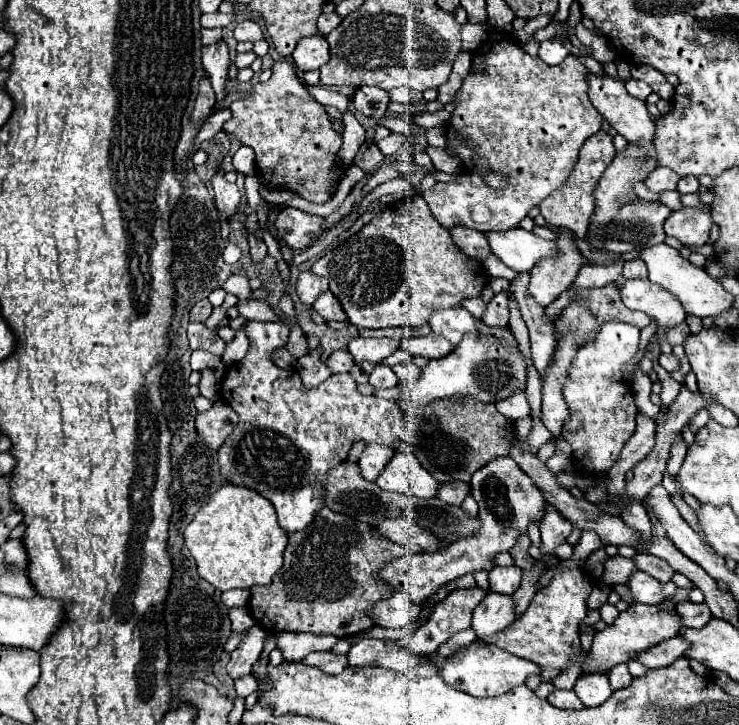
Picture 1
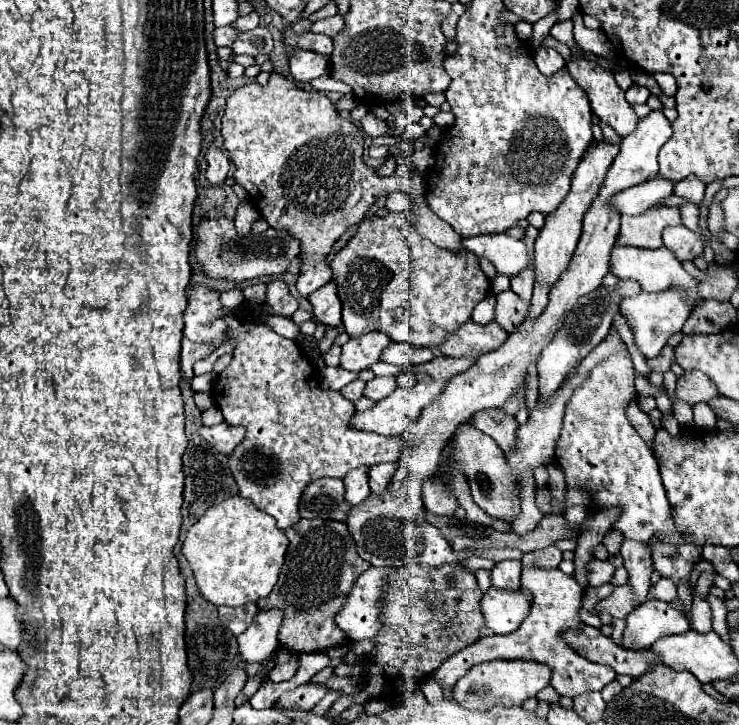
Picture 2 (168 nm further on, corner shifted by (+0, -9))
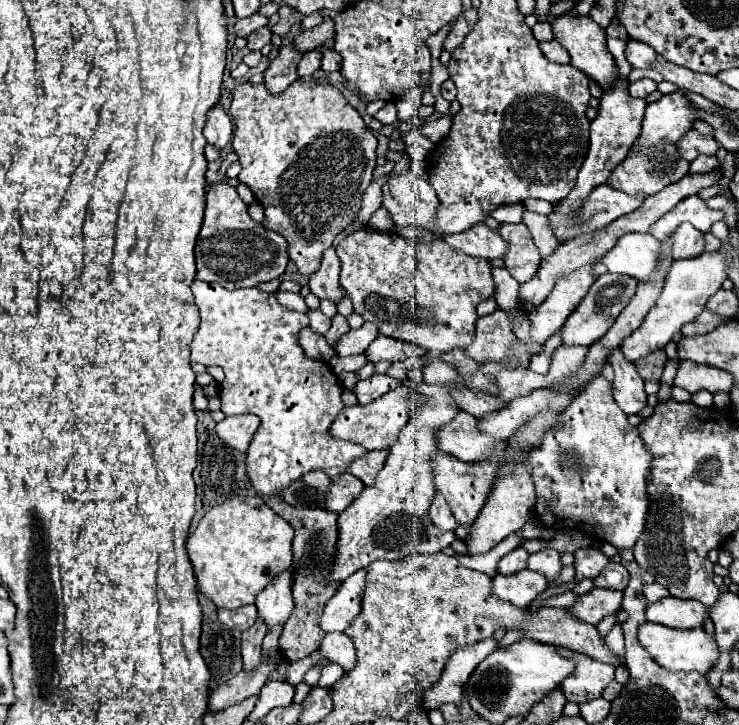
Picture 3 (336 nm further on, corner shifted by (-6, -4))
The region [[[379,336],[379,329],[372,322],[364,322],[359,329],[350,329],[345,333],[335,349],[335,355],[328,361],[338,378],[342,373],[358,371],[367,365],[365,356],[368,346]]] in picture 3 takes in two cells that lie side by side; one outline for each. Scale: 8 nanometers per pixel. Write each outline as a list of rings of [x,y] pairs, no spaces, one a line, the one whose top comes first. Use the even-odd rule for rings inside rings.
[[[364,322],[359,329],[345,333],[335,349],[340,357],[359,356],[367,352],[368,346],[379,336],[379,329],[372,322]]]
[[[335,353],[328,363],[333,369],[335,376],[338,378],[342,373],[358,371],[358,369],[364,367],[369,362],[365,354],[351,357],[340,357]]]

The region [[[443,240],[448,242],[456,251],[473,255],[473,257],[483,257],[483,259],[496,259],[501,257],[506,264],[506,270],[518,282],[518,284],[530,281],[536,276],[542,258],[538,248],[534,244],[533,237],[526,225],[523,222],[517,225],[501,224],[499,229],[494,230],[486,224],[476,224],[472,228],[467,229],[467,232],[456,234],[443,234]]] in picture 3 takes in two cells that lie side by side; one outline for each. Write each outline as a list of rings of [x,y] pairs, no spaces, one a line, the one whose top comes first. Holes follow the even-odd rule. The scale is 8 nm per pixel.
[[[520,222],[517,225],[501,224],[497,230],[509,244],[507,256],[503,258],[506,270],[518,284],[530,281],[543,260],[528,227]]]
[[[476,224],[467,229],[467,232],[442,236],[456,251],[483,259],[504,258],[509,249],[509,244],[500,236],[498,230],[491,229],[486,224]]]

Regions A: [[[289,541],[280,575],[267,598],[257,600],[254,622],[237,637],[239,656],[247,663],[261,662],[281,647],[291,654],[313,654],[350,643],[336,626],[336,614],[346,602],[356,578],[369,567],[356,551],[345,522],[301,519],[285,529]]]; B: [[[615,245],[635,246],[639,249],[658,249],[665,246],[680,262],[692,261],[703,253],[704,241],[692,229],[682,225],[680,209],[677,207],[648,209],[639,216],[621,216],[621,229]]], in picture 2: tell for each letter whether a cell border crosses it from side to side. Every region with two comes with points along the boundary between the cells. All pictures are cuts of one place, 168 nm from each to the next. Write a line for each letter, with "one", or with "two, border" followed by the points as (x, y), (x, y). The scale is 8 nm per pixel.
A: two, border (257, 607), (279, 608), (282, 611), (282, 622), (276, 634), (280, 647)
B: two, border (681, 225), (671, 224), (662, 232), (663, 244)

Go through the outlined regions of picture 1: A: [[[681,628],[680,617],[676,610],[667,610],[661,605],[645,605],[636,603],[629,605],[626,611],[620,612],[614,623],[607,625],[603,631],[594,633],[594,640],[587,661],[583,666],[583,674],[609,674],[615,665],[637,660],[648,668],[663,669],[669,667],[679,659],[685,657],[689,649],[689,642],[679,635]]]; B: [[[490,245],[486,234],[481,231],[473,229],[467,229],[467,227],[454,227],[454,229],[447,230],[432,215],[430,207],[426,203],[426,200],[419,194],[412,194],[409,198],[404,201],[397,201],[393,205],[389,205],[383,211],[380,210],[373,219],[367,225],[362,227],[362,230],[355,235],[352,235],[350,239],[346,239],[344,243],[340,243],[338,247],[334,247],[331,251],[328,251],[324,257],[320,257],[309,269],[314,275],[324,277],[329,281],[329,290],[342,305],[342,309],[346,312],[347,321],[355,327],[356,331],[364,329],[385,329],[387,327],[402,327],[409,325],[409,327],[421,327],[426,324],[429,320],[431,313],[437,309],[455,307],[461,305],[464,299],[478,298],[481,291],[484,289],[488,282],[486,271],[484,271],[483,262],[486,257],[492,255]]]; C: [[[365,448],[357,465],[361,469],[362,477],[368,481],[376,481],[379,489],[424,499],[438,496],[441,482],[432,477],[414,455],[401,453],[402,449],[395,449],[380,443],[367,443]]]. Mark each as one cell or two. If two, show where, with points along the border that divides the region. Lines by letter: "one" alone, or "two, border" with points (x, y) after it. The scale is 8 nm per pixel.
A: two, border (678, 634), (642, 650), (634, 659)
B: two, border (449, 230), (453, 242), (467, 256), (482, 263)
C: two, border (396, 449), (385, 465), (376, 480)

